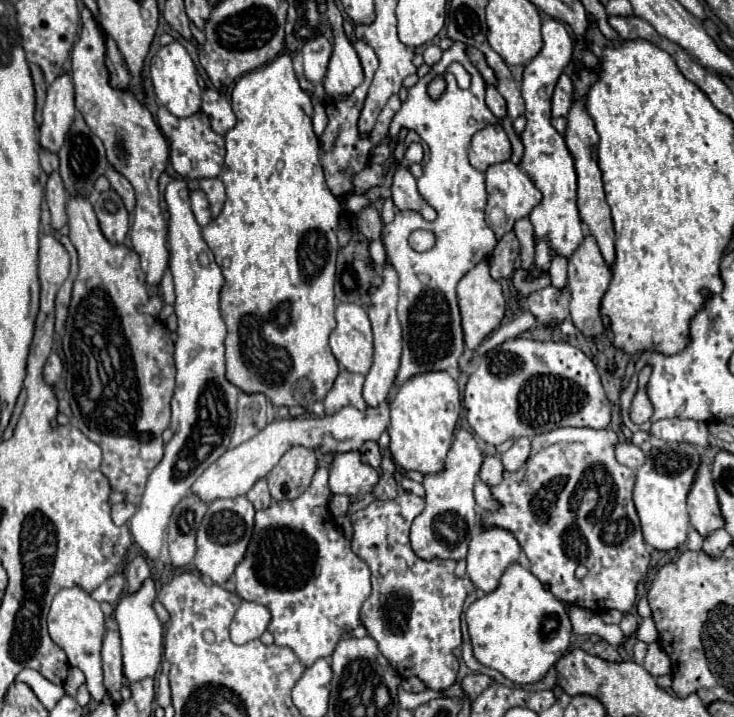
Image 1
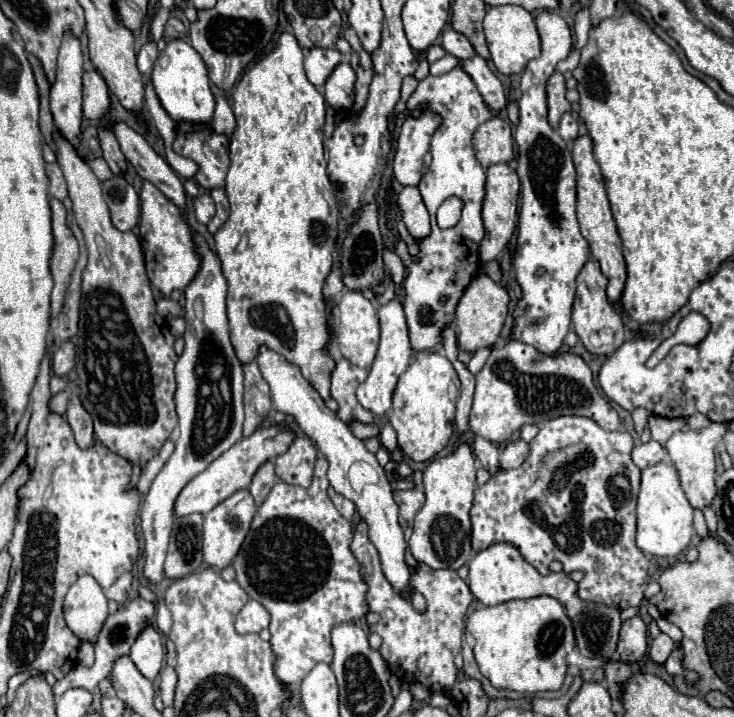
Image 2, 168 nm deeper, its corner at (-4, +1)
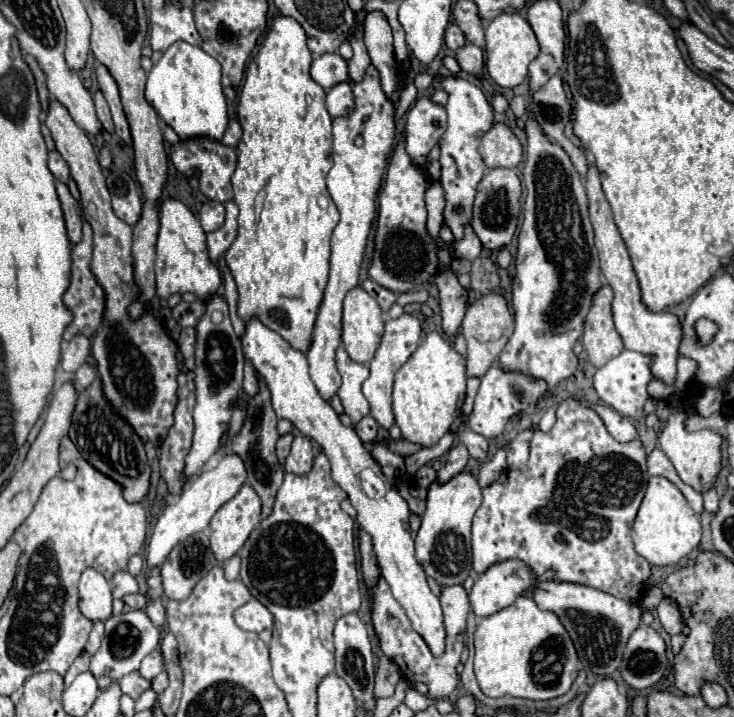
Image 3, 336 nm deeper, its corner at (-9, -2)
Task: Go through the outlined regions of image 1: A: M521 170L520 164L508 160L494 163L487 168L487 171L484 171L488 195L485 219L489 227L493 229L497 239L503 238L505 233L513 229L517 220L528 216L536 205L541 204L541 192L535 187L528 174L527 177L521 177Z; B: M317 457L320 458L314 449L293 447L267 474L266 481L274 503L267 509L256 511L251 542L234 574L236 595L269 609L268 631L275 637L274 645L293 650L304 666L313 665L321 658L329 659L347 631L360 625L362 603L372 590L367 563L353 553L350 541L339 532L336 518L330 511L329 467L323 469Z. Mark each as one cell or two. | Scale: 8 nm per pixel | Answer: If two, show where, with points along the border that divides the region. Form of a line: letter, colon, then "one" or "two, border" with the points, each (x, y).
A: one
B: two, border (320, 464), (316, 468), (311, 482), (299, 496), (290, 500), (274, 502)

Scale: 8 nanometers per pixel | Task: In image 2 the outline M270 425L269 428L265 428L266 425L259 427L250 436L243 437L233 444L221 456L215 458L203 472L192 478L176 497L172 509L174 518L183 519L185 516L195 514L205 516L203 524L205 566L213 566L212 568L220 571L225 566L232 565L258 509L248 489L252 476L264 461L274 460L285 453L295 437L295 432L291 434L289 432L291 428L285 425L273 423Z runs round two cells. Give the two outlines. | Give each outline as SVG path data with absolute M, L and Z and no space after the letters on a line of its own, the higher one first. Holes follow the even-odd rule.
M270 423L270 425L269 428L265 428L266 425L263 425L250 436L243 437L242 440L223 452L221 456L215 458L203 472L192 478L176 497L172 509L174 518L183 519L185 516L195 514L205 516L235 492L248 489L248 485L251 485L252 476L256 469L260 468L260 464L264 464L266 460L274 460L277 456L285 453L295 437L295 432L291 434L289 432L291 428L285 425L279 426L273 423Z
M242 489L221 504L215 506L211 512L205 514L205 524L203 524L203 556L205 556L205 566L220 571L232 562L239 553L247 531L251 527L251 522L257 512L257 504L251 496L249 489Z

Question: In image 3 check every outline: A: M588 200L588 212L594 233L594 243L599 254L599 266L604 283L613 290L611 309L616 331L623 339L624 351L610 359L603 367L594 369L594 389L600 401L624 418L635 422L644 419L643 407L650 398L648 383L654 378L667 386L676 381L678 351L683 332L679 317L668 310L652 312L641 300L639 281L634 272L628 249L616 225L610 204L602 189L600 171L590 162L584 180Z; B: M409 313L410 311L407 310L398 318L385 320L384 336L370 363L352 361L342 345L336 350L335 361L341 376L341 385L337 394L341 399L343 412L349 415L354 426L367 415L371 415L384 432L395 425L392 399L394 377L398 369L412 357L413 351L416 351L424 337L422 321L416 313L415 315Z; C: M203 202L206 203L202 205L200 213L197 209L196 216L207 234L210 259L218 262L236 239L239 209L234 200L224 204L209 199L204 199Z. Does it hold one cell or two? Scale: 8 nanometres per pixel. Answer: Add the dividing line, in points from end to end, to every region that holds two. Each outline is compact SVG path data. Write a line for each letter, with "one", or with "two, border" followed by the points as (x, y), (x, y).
A: two, border (625, 349), (647, 353), (652, 358), (650, 369), (655, 377)
B: two, border (366, 363), (368, 376), (361, 385), (361, 393), (367, 400), (370, 414)
C: two, border (224, 204), (223, 223), (206, 233)

